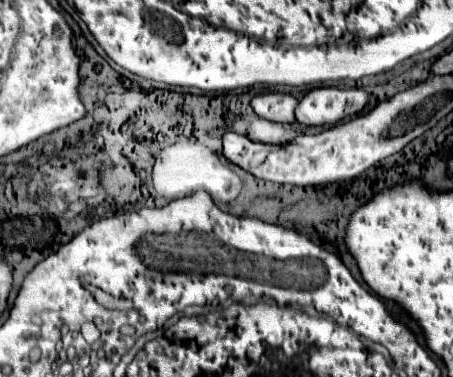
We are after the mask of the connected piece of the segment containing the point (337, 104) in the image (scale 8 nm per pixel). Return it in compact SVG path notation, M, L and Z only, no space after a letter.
M315 88L301 98L301 104L297 106L297 120L307 126L335 126L357 116L369 100L371 94L357 88Z

